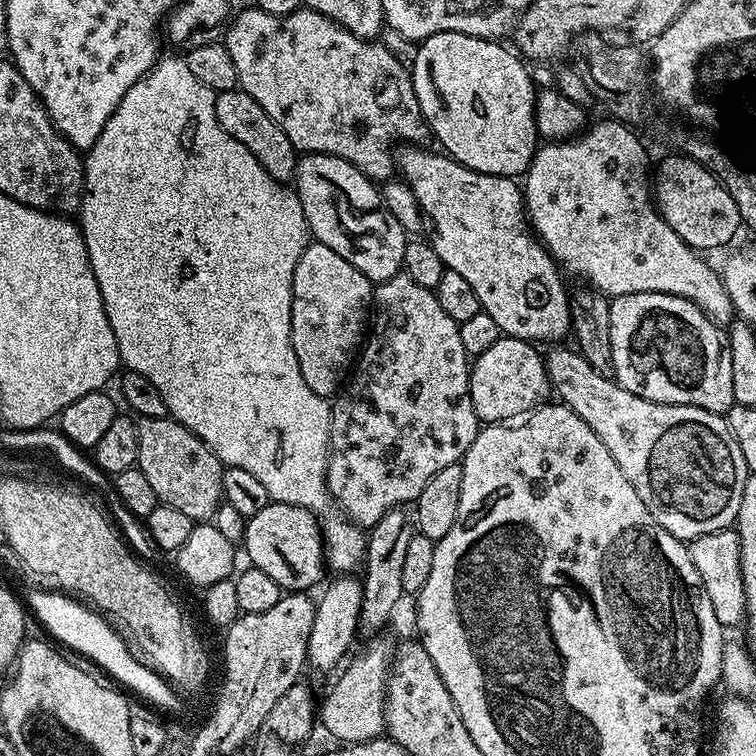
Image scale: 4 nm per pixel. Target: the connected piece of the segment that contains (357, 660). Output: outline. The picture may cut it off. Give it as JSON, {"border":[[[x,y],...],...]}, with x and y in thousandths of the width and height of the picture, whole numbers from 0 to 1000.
{"border":[[[503,844],[497,847],[478,868],[467,866],[464,869],[466,880],[460,885],[456,882],[448,890],[450,896],[444,899],[444,906],[439,910],[439,917],[435,918],[421,937],[421,958],[422,962],[429,962],[437,972],[440,974],[440,980],[456,984],[478,984],[485,979],[500,979],[509,972],[508,962],[508,923],[513,914],[513,886],[521,866],[520,853],[516,851],[507,852]]]}

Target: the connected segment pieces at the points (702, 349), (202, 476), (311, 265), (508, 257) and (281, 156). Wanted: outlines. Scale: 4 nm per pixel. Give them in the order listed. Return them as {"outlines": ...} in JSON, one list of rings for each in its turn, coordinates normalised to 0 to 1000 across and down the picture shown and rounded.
{"outlines":[[[[845,386],[816,392],[806,405],[807,458],[811,459],[812,501],[828,516],[872,534],[911,534],[935,545],[960,548],[974,533],[966,489],[966,463],[959,435],[947,429],[918,399],[874,386]]],[[[222,550],[181,554],[180,567],[183,569],[180,618],[188,622],[188,627],[193,627],[193,634],[197,635],[198,644],[204,647],[208,663],[220,669],[230,669],[230,675],[247,680],[257,690],[279,689],[280,681],[286,679],[288,669],[296,661],[294,632],[298,615],[292,614],[290,606],[258,574],[246,569],[246,563],[241,563]]],[[[419,320],[409,321],[406,331],[394,341],[386,369],[386,462],[394,474],[394,489],[399,489],[399,500],[405,500],[405,511],[410,511],[415,521],[430,526],[443,525],[462,501],[468,478],[484,450],[493,397],[492,372],[437,327]]],[[[561,193],[530,194],[526,228],[534,242],[542,246],[569,307],[571,302],[569,320],[574,331],[579,331],[579,341],[585,341],[589,356],[607,362],[623,378],[636,409],[659,426],[665,443],[700,452],[745,451],[741,448],[746,443],[750,446],[757,433],[754,386],[746,382],[747,366],[742,356],[709,316],[698,295],[689,245],[676,233],[638,230],[611,220],[591,204],[565,201],[563,197]]],[[[313,114],[298,122],[287,122],[283,151],[288,156],[288,167],[294,167],[304,183],[320,188],[320,193],[325,193],[325,198],[341,209],[347,225],[352,225],[357,235],[381,241],[390,234],[394,210],[392,194],[384,183],[378,183],[378,177],[373,177],[373,167],[368,167],[368,161],[362,161],[362,156],[357,156],[352,146],[347,146],[347,140],[341,140],[341,135],[336,135],[336,130],[331,130],[331,124],[325,124],[321,116]]]]}

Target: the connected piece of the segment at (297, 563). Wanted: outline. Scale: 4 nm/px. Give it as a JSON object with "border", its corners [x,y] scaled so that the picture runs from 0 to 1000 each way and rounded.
{"border":[[[356,664],[341,680],[327,684],[323,696],[320,730],[328,734],[327,745],[347,754],[368,770],[368,775],[381,786],[406,784],[431,758],[429,709],[426,693],[410,675],[399,669],[384,669]]]}

